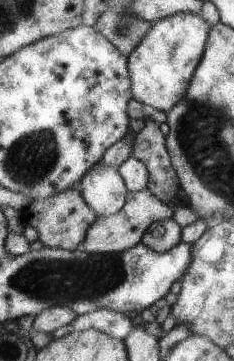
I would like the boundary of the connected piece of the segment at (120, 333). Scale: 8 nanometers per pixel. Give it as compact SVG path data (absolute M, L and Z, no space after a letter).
M99 309L95 312L78 316L72 323L72 331L91 330L92 328L106 332L120 341L131 332L134 327L135 318L121 314L120 312Z

